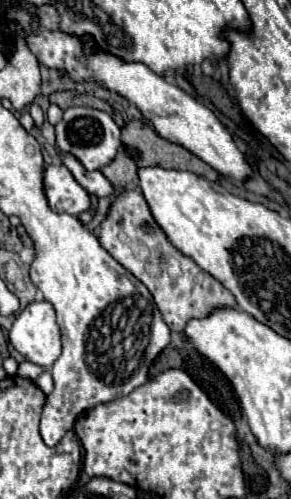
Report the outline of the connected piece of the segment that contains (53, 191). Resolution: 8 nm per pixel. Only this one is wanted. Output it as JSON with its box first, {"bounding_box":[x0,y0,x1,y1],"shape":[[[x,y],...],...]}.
{"bounding_box":[43,165,89,215],"shape":[[[65,165],[45,167],[43,173],[43,191],[47,195],[47,203],[55,213],[79,215],[89,209],[87,191],[73,179]]]}

